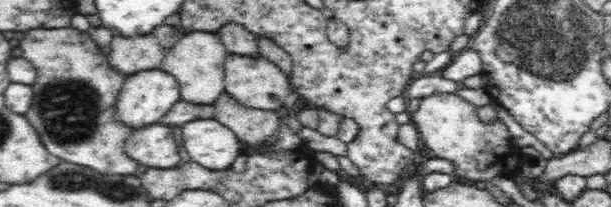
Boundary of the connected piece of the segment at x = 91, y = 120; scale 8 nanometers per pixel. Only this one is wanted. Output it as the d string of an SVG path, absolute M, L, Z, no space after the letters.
M71 26L33 29L25 32L24 38L20 40L20 48L22 57L29 60L39 73L32 84L35 91L33 106L24 115L38 129L46 149L53 156L63 159L65 163L91 168L93 172L103 176L125 178L135 174L138 164L127 156L124 149L133 130L119 126L113 116L113 104L121 90L124 77L109 67L107 55L91 35Z

